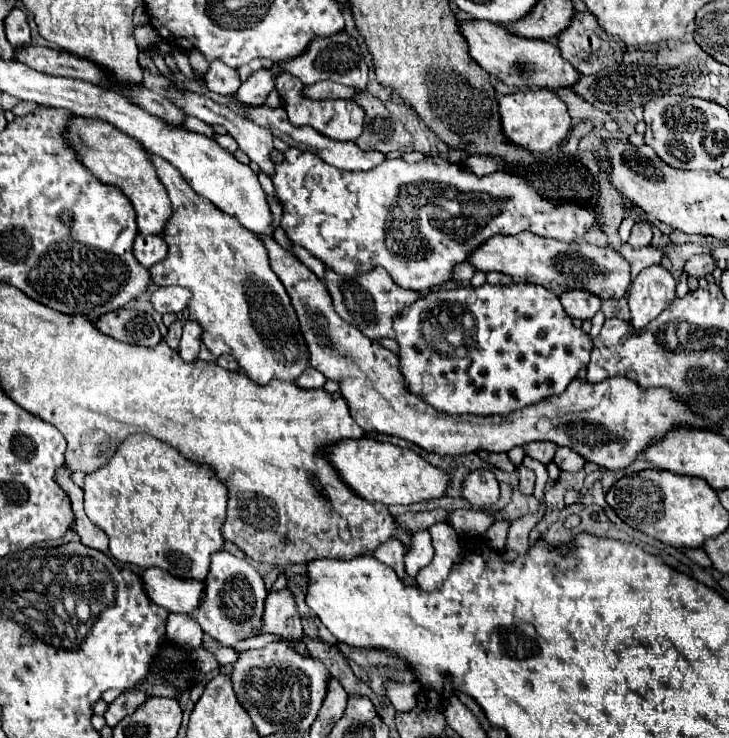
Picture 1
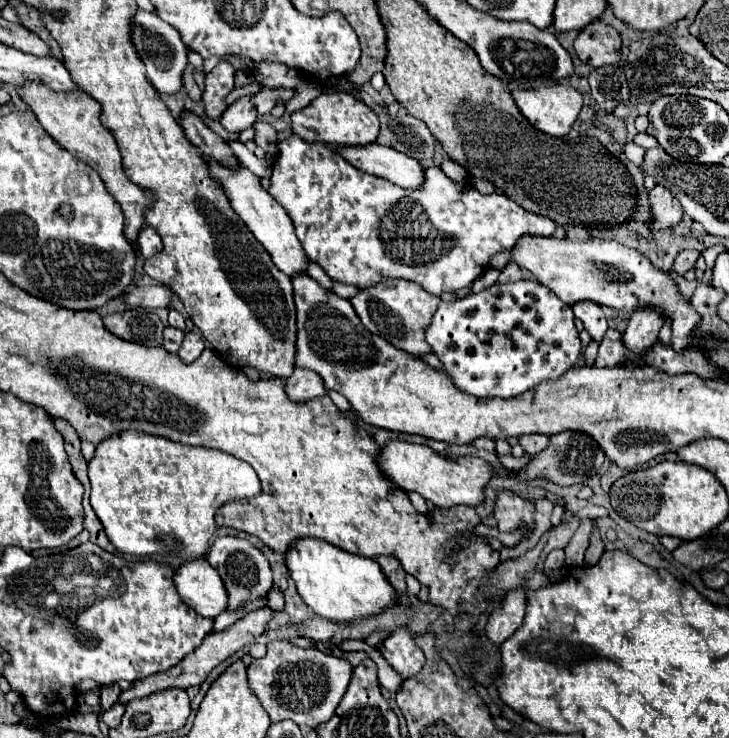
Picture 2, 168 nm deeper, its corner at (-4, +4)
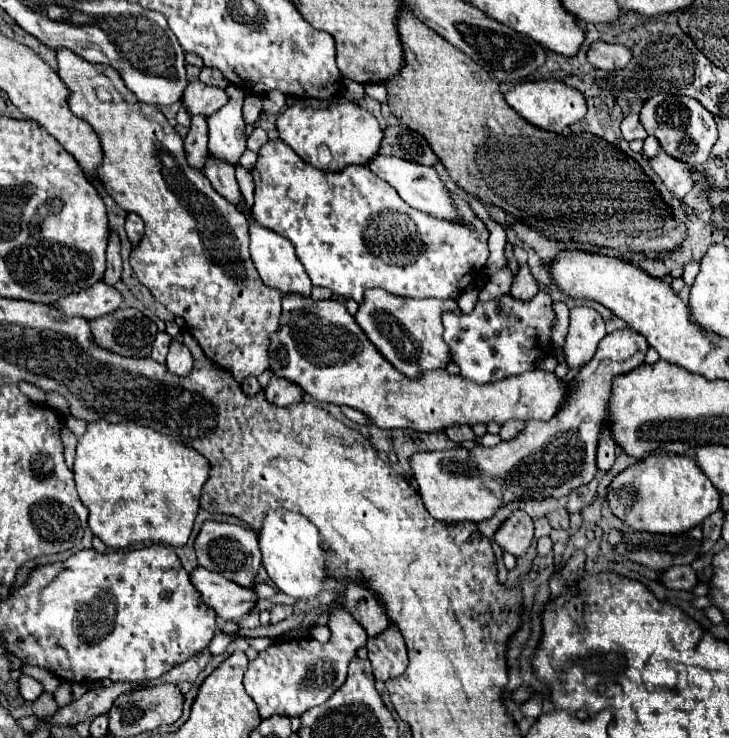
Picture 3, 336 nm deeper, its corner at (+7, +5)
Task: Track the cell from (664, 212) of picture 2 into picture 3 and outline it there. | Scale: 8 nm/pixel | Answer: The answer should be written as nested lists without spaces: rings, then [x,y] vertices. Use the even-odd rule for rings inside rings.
[[[659,151],[657,157],[651,159],[653,171],[663,179],[663,183],[675,193],[679,199],[683,199],[691,187],[693,187],[693,171],[695,167],[683,161],[677,161],[675,157]]]

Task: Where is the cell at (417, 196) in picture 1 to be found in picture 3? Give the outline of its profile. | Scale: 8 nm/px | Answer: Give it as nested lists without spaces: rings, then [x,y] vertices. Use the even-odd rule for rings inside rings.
[[[281,139],[267,141],[261,147],[253,179],[255,221],[293,243],[297,259],[303,263],[313,285],[327,287],[333,295],[353,299],[359,305],[363,303],[365,291],[373,287],[413,299],[457,299],[461,291],[481,273],[489,257],[487,227],[455,193],[453,197],[457,197],[457,205],[461,205],[461,213],[465,213],[465,221],[469,221],[469,225],[449,225],[409,207],[403,199],[399,199],[399,195],[395,195],[397,191],[393,191],[387,181],[379,179],[367,167],[345,169],[345,173],[315,169],[313,165],[301,161],[301,157],[297,157],[297,153],[293,153],[293,149],[289,149]]]

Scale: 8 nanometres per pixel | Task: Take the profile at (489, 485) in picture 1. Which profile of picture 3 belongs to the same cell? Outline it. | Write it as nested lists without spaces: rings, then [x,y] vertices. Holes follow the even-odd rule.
[[[515,511],[495,533],[495,541],[511,555],[521,557],[533,541],[533,521],[525,511]]]

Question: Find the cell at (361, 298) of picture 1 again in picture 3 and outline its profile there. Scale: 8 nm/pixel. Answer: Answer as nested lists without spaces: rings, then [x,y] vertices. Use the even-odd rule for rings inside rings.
[[[371,289],[369,293],[365,293],[365,305],[359,307],[355,321],[357,325],[363,329],[363,333],[367,335],[367,339],[377,347],[377,351],[401,373],[405,373],[411,379],[419,379],[425,371],[429,369],[443,369],[451,363],[451,351],[449,345],[443,341],[443,323],[441,323],[441,315],[445,311],[451,313],[459,313],[461,309],[457,307],[457,301],[437,301],[437,299],[405,299],[405,297],[397,297],[391,293],[385,293],[385,289]]]

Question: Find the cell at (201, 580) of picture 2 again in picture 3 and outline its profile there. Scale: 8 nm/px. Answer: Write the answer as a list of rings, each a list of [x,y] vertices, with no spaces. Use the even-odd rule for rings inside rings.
[[[197,567],[191,573],[195,589],[199,589],[201,599],[217,611],[225,621],[239,621],[243,615],[251,613],[257,605],[257,593],[253,587],[245,589],[219,573]]]

